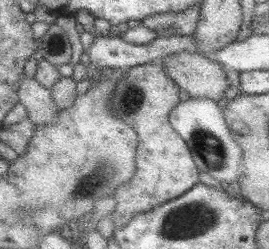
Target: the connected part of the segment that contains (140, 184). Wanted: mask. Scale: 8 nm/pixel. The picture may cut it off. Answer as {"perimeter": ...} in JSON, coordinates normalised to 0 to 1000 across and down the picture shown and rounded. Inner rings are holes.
{"perimeter":[[[613,245],[595,261],[528,257],[465,281],[472,297],[435,329],[401,426],[435,474],[494,510],[517,582],[506,602],[506,703],[431,755],[420,783],[439,815],[413,855],[424,924],[476,904],[476,888],[520,851],[558,847],[580,819],[669,791],[740,727],[740,683],[703,582],[628,482],[632,450],[673,410],[673,357],[625,301]]]}

